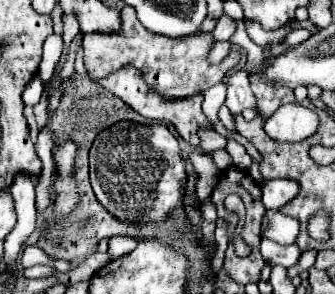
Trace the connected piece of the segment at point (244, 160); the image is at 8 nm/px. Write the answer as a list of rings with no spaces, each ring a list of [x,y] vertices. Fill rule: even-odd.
[[[228,139],[227,151],[233,159],[233,164],[242,170],[248,170],[252,164],[251,157],[246,153],[244,147],[234,139]]]

